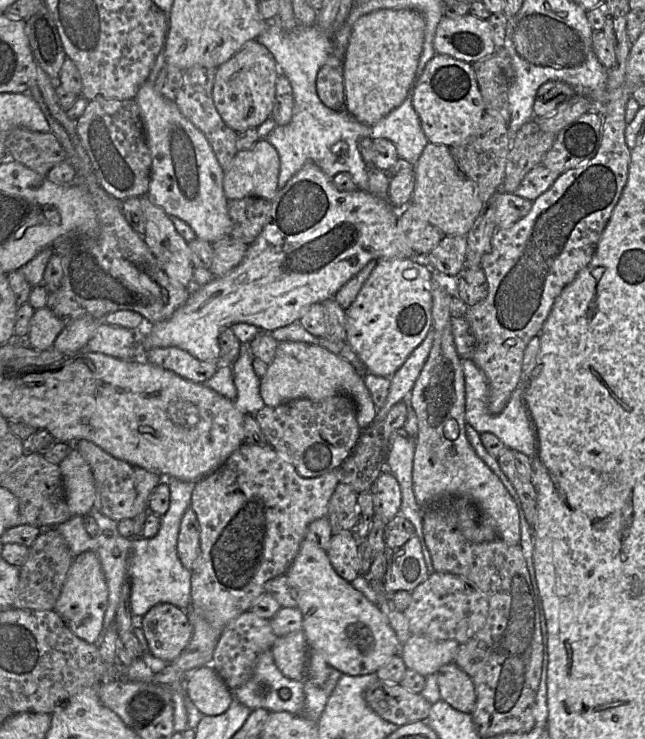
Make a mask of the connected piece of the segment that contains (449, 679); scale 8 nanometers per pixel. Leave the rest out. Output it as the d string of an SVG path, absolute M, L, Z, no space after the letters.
M455 662L443 665L435 675L441 699L460 712L472 714L477 698L469 675Z

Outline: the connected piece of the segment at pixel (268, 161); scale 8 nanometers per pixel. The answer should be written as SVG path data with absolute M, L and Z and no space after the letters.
M260 139L253 147L240 150L229 168L224 171L223 190L228 200L245 197L259 197L272 201L278 193L280 158L277 150L265 139Z

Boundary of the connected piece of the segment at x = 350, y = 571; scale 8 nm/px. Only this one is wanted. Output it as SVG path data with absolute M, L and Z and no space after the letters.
M349 530L334 532L327 555L336 573L348 582L361 575L358 539Z

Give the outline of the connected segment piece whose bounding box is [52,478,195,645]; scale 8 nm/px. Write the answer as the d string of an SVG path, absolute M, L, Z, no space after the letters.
M169 478L170 505L162 516L157 534L150 538L125 538L118 530L118 522L105 516L95 507L86 514L94 518L100 528L97 537L91 537L83 524L84 516L72 516L69 520L52 526L66 540L73 557L85 551L98 554L109 589L108 607L105 612L103 629L98 645L107 630L114 624L120 601L121 587L124 581L130 583L130 608L136 617L143 617L152 607L169 603L187 610L191 606L191 572L180 561L177 541L183 514L191 506L191 495L195 482Z

